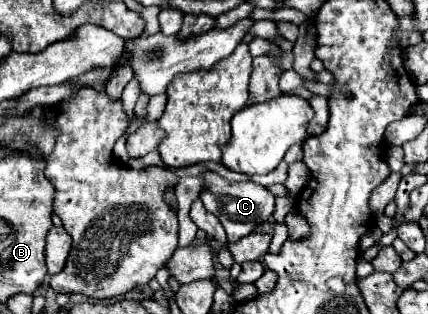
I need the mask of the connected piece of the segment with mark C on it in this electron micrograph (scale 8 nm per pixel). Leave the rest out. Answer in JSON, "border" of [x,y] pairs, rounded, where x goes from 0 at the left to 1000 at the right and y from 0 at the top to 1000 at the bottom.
{"border":[[[481,545],[472,557],[477,570],[477,608],[467,608],[467,634],[477,659],[509,691],[509,704],[528,729],[533,774],[551,774],[565,755],[603,736],[612,704],[626,704],[640,678],[640,621],[621,608],[612,589],[575,576],[575,583],[537,583],[523,564],[514,564],[500,545]]]}

